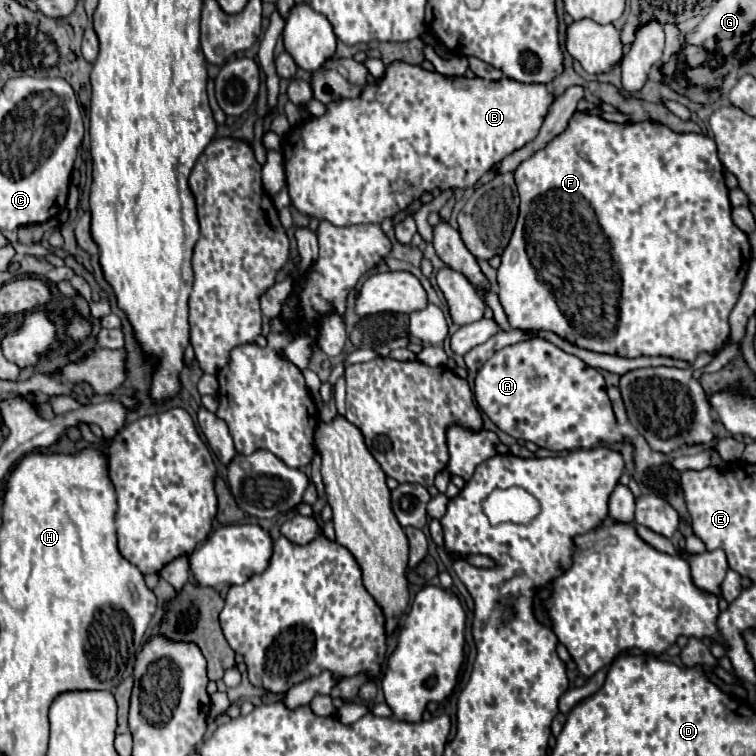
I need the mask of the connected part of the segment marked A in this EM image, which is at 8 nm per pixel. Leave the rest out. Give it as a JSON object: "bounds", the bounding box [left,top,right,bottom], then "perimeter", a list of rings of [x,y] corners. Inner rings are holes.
{"bounds":[476,338,624,452],"perimeter":[[[536,338],[526,340],[508,348],[502,348],[484,364],[476,376],[476,402],[482,412],[506,434],[518,440],[530,440],[540,448],[560,452],[574,448],[594,448],[602,444],[624,442],[624,436],[618,430],[618,422],[606,394],[604,378],[596,368],[590,368],[578,356],[566,354],[548,340]]]}

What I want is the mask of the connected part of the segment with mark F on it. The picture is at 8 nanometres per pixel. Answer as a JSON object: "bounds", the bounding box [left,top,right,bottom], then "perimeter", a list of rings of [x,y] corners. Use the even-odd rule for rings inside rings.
{"bounds":[498,112,752,362],"perimeter":[[[576,112],[568,128],[556,136],[548,148],[542,148],[532,158],[524,160],[514,174],[520,196],[520,214],[498,268],[498,294],[510,328],[554,332],[566,342],[598,354],[614,354],[624,358],[666,356],[686,362],[694,362],[700,352],[714,352],[730,336],[728,316],[740,296],[752,254],[748,236],[732,222],[732,206],[728,200],[728,188],[724,184],[722,164],[710,136],[694,132],[678,134],[654,122],[612,124],[598,116]]]}

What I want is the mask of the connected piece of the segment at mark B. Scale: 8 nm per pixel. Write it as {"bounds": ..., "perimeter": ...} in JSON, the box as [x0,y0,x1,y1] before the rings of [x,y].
{"bounds":[282,62,554,226],"perimeter":[[[394,62],[386,68],[386,76],[378,84],[368,84],[358,98],[328,104],[324,116],[306,118],[306,124],[294,126],[282,138],[292,204],[306,216],[350,226],[392,218],[412,200],[436,188],[470,188],[504,156],[536,138],[554,98],[544,84],[520,84],[506,76],[498,82],[446,78],[420,66]]]}

